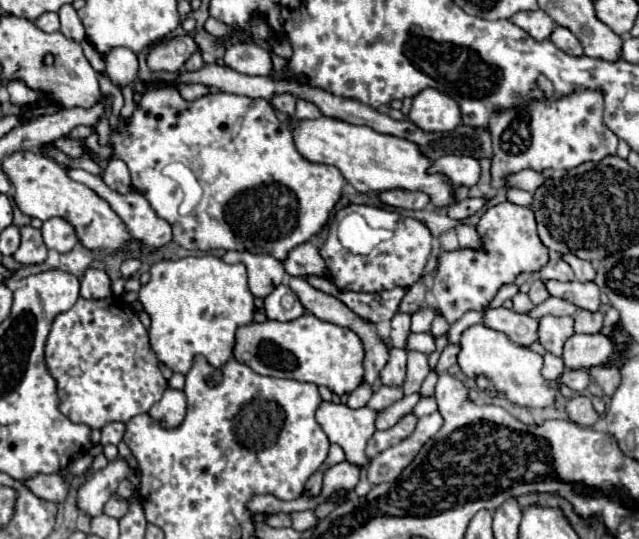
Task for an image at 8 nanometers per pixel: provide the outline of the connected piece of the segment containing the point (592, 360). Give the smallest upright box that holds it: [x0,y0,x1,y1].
[563,334,621,368]

